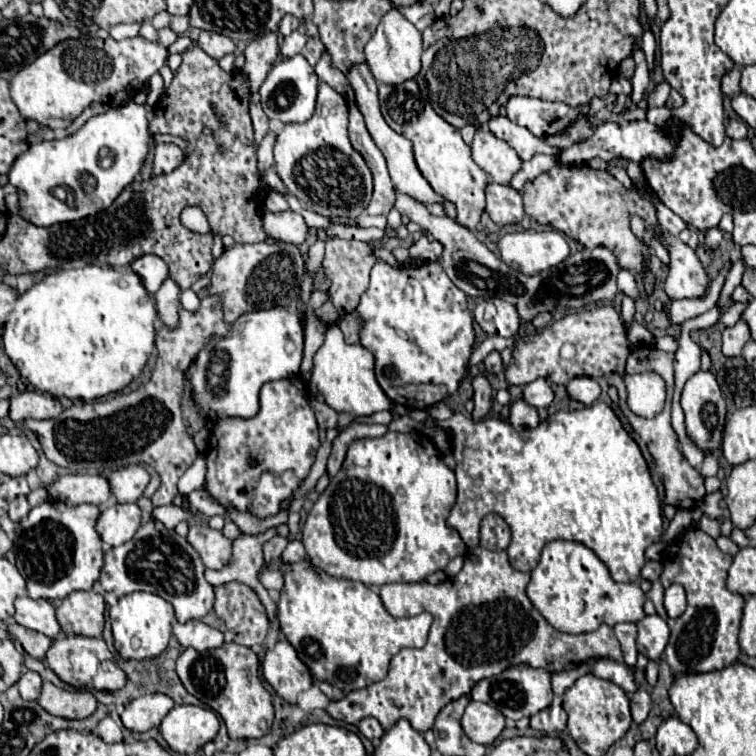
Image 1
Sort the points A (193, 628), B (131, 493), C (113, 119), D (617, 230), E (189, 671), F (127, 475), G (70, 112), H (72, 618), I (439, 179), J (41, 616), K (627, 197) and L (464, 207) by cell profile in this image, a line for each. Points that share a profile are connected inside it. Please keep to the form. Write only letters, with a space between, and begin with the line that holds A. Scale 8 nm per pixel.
A
B F
C
D K
E
G
H
I L
J

